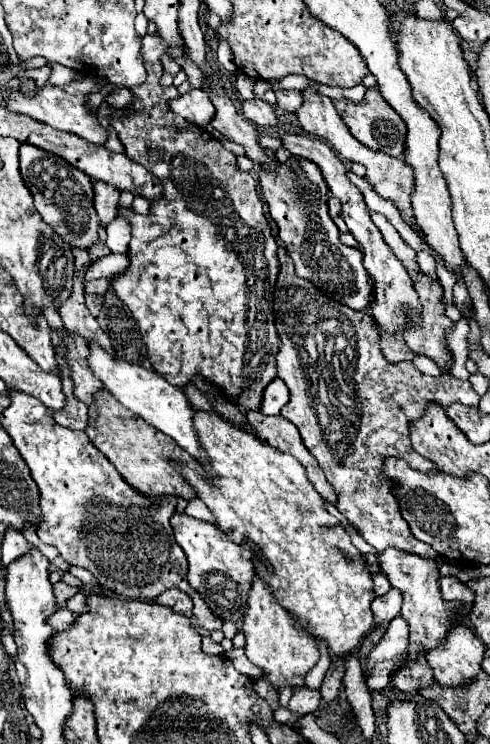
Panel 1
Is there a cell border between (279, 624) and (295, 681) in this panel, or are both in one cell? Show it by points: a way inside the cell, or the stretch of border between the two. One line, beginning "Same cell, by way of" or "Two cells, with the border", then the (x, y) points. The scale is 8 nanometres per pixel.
Same cell, by way of (284, 655)

